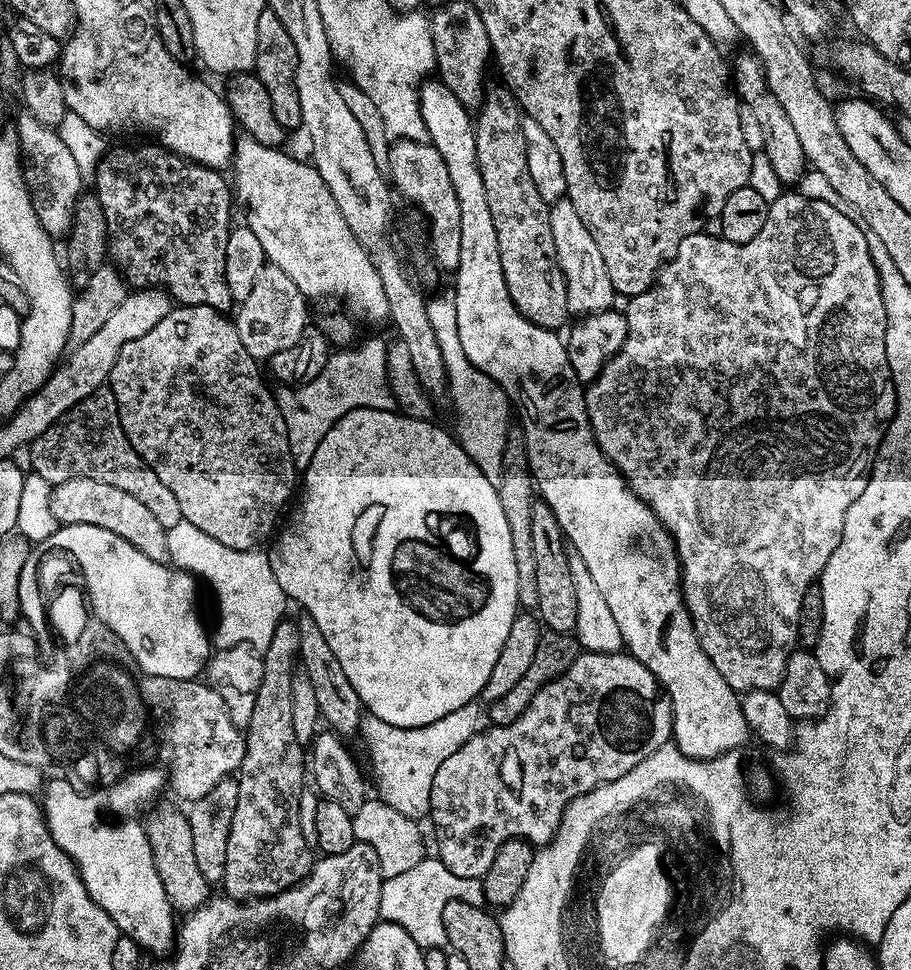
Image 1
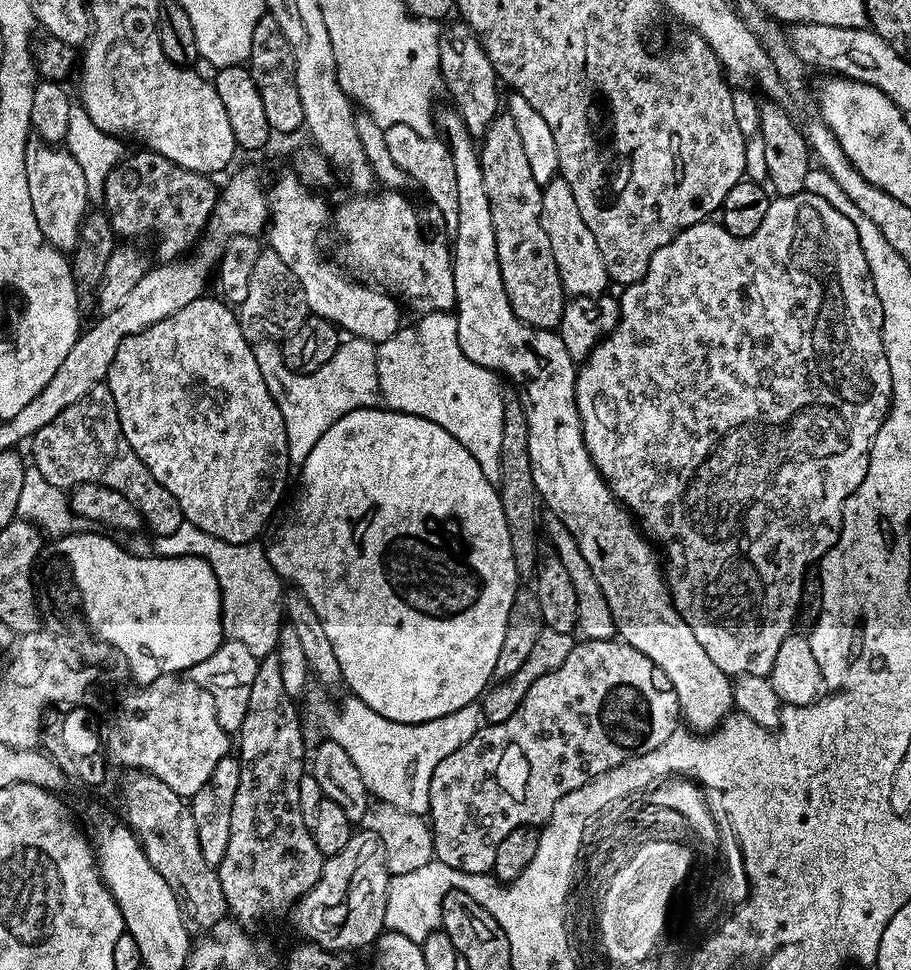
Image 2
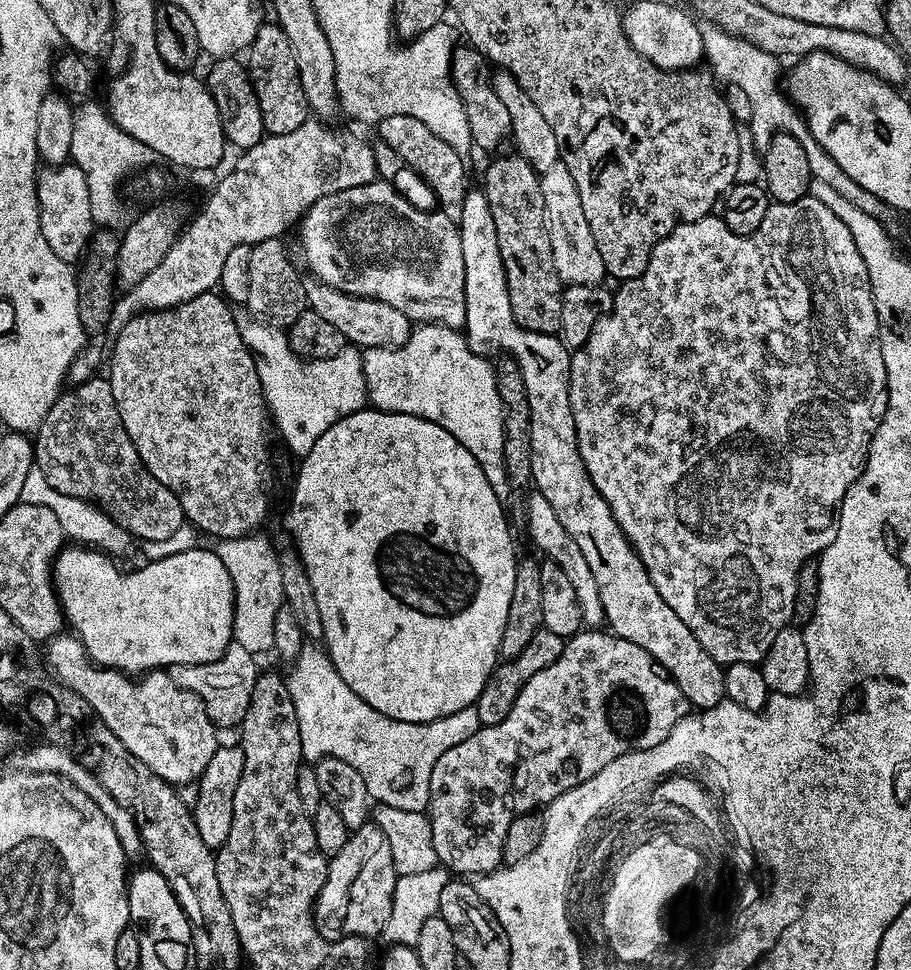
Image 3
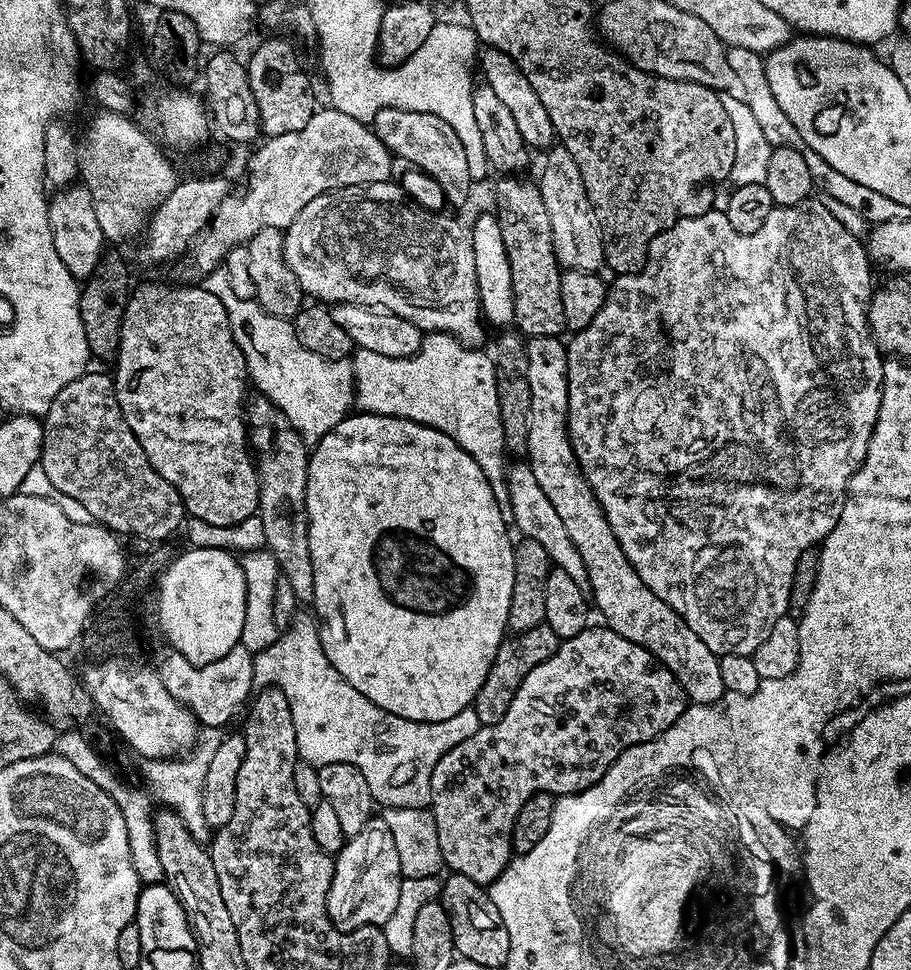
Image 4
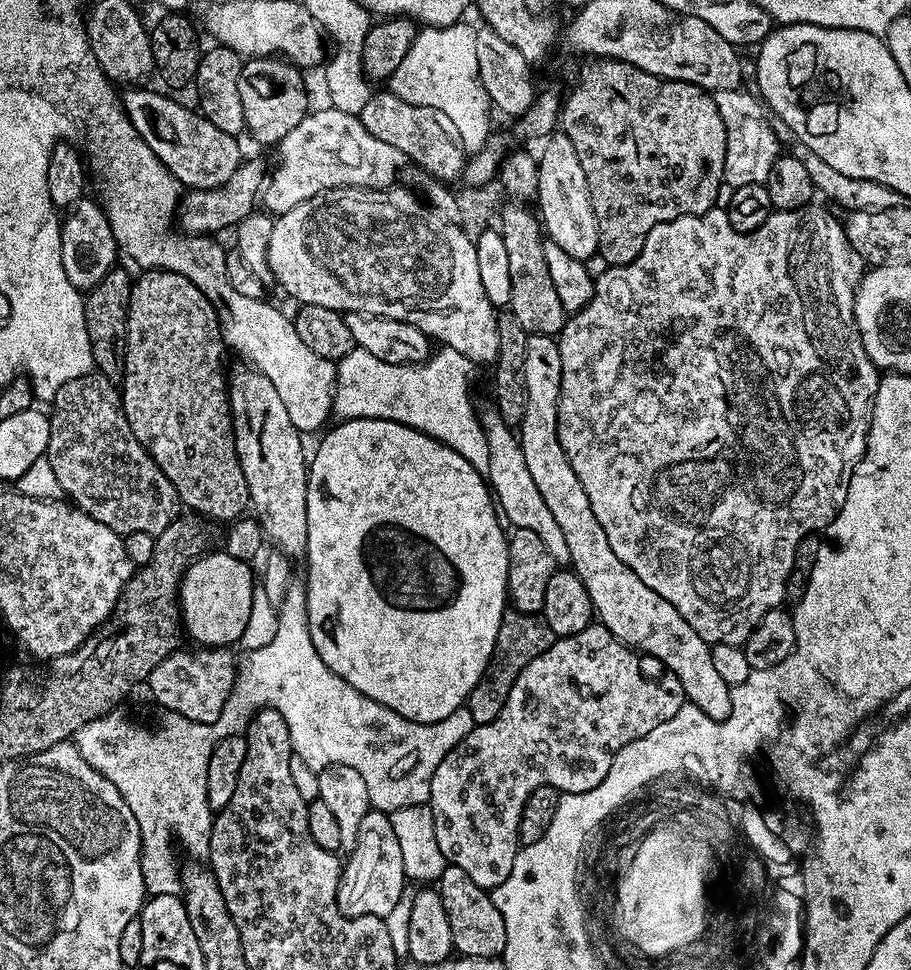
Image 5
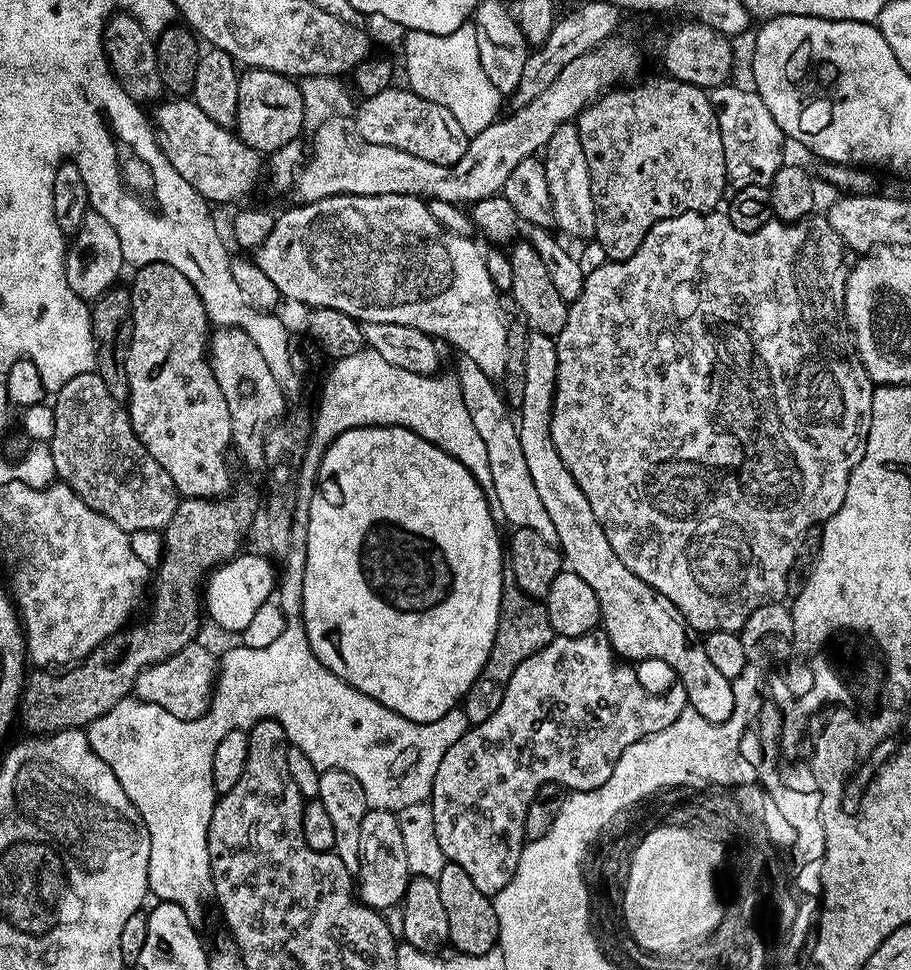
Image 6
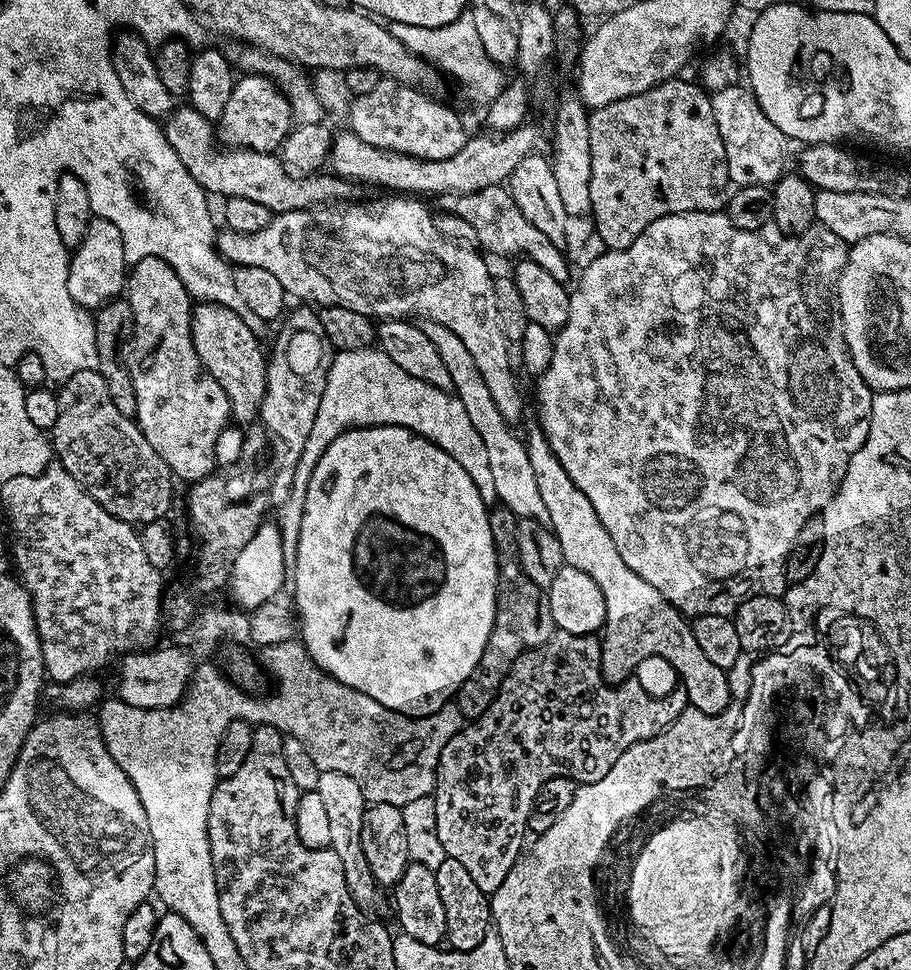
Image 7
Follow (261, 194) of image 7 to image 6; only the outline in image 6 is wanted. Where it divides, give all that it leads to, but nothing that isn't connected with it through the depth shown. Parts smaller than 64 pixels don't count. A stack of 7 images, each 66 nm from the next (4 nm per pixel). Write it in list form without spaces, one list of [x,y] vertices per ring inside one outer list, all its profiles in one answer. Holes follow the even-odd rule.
[[[168,98],[153,108],[150,123],[159,148],[204,200],[212,204],[232,202],[251,192],[260,174],[261,153],[247,147],[231,129],[218,126],[218,122],[202,114],[191,98]]]

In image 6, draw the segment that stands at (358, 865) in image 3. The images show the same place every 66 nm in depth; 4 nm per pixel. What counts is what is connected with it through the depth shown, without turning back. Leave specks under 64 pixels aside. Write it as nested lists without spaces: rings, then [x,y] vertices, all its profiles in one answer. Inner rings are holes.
[[[369,808],[360,827],[360,870],[358,873],[358,899],[368,908],[395,909],[403,901],[410,873],[406,866],[406,849],[402,843],[402,830],[398,830],[395,812]]]

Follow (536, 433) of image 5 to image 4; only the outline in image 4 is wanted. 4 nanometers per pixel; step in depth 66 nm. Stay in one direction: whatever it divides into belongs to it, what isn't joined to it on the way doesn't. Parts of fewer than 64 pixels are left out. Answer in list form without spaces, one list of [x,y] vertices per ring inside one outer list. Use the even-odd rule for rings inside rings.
[[[533,336],[527,345],[530,438],[526,462],[534,470],[542,494],[550,498],[558,518],[562,518],[562,526],[566,526],[574,546],[578,546],[578,554],[582,554],[595,611],[597,608],[604,615],[603,623],[607,627],[622,634],[622,638],[630,638],[630,642],[642,646],[669,668],[691,703],[719,705],[726,695],[719,659],[710,646],[682,622],[680,615],[638,578],[634,566],[626,554],[622,554],[622,546],[618,546],[618,538],[614,538],[614,530],[610,530],[610,522],[606,522],[604,511],[576,461],[568,437],[568,349],[565,341],[555,336]]]

